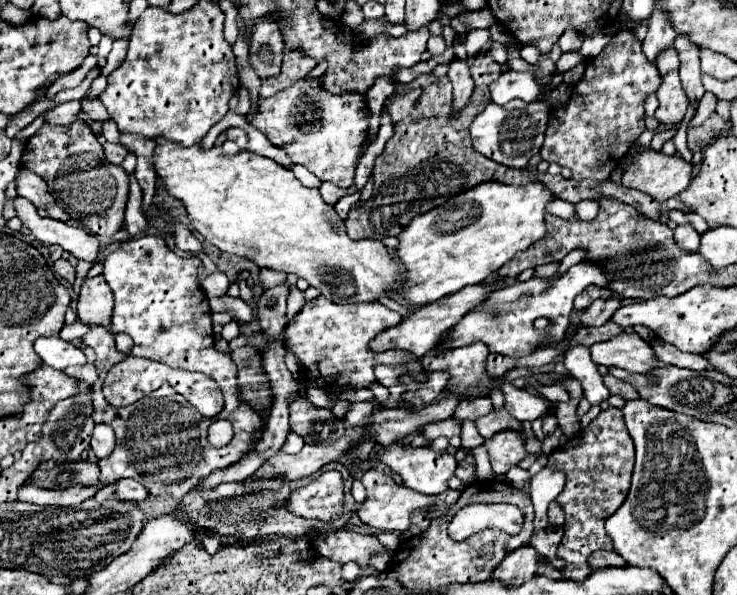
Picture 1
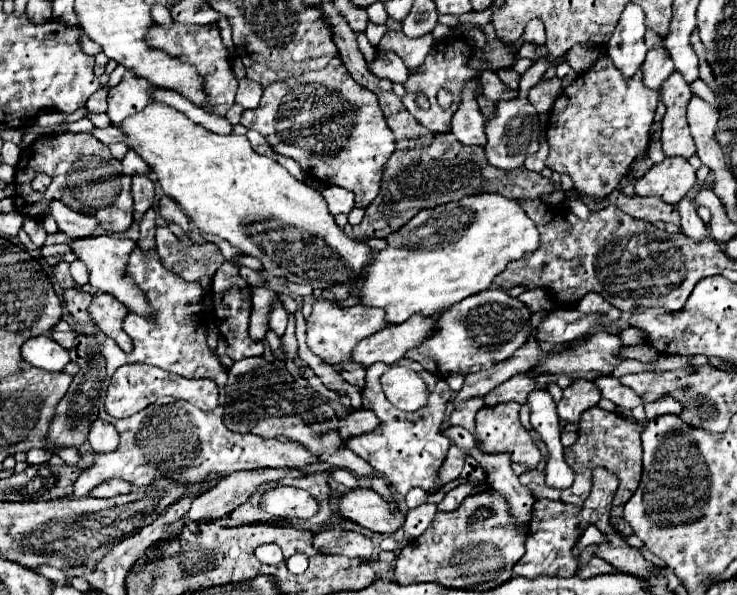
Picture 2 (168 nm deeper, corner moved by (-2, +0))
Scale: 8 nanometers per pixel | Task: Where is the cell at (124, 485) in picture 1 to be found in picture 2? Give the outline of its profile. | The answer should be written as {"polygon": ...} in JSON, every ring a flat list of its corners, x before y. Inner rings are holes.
{"polygon":[[120,478,114,480,106,480,102,484,98,484,98,488,94,488,94,492,90,492,90,496,94,498,114,498,120,494,128,494,132,490,132,486]]}

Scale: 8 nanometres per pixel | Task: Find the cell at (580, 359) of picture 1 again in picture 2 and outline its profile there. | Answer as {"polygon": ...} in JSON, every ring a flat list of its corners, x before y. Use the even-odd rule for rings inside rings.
{"polygon":[[602,376,596,380,596,386,600,388,602,392,602,398,608,398,612,400,616,406,620,408,636,408,638,404,642,404,642,398,638,394,632,392,632,388,626,388,618,378,612,378,612,376]]}

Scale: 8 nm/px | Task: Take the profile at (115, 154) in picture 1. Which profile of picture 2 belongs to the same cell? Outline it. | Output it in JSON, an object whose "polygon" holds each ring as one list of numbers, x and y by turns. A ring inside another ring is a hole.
{"polygon":[[132,150,122,160,122,170,124,170,126,176,136,176,136,174,148,174,150,172,148,164,136,152,132,152]]}

